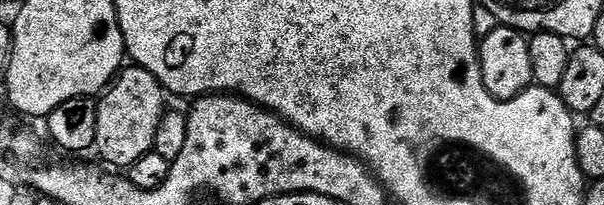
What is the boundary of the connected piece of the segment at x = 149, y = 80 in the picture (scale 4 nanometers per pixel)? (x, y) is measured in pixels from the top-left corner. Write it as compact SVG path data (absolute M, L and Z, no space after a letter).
M127 67L120 72L102 98L99 118L101 145L107 148L113 160L134 163L154 150L163 117L169 112L167 97L168 90L150 70Z

